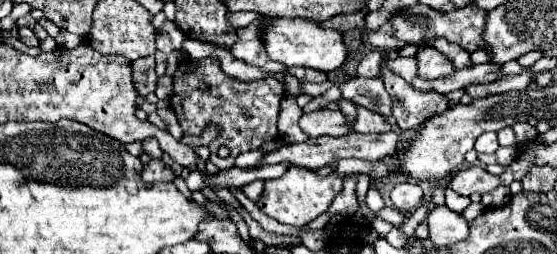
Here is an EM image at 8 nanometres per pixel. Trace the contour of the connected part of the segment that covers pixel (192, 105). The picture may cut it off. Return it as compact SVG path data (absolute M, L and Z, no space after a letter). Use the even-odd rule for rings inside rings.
M200 59L200 61L182 61L178 71L174 73L174 95L170 105L178 117L178 123L184 135L200 135L206 125L218 127L218 137L208 145L210 161L218 169L228 169L234 165L234 159L244 153L258 149L262 143L278 137L278 107L284 97L284 87L280 81L268 77L258 81L240 81L226 75L220 69L216 59ZM220 145L230 149L226 159L220 159L216 151Z

